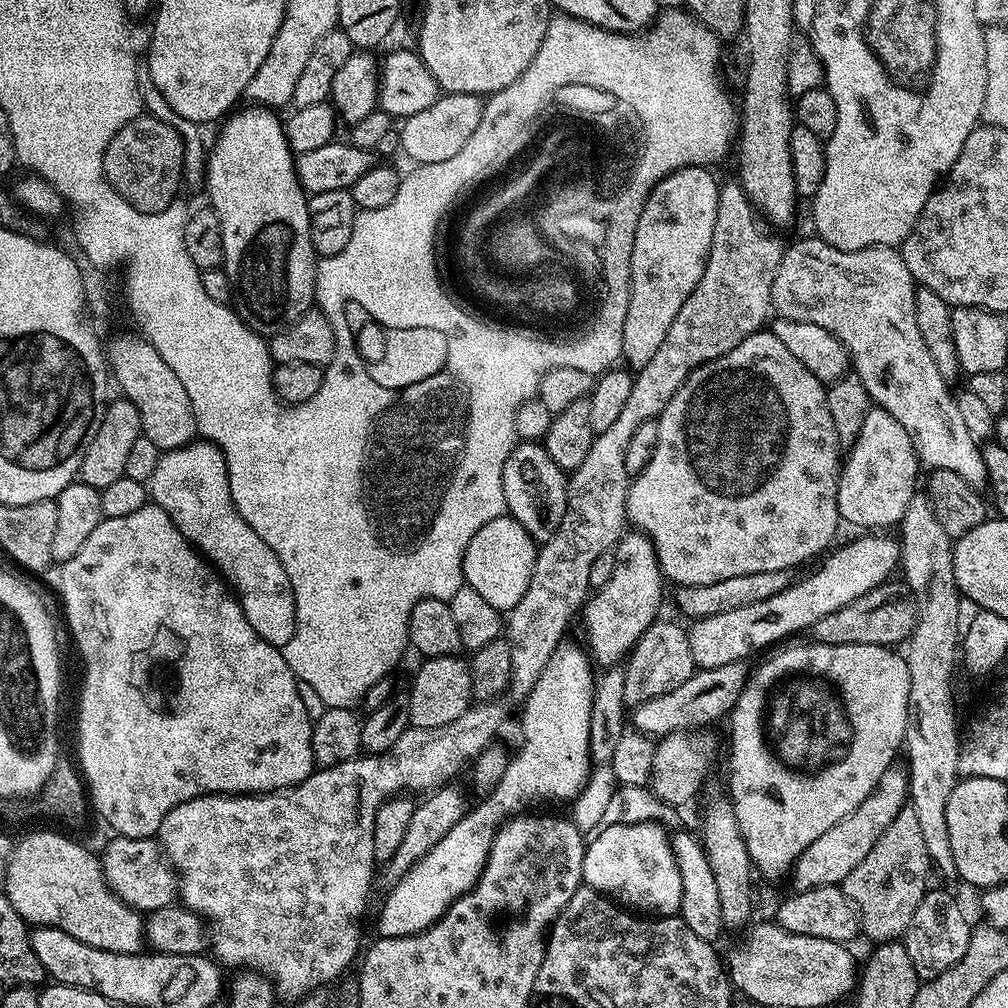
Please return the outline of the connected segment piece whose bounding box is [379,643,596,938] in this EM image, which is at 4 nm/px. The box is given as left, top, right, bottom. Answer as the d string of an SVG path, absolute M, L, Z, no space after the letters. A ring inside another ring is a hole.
M561 643L552 651L552 657L546 662L538 682L534 682L532 691L523 701L524 721L518 724L520 749L511 753L505 772L491 793L479 801L476 809L465 811L464 816L446 834L430 846L425 856L421 856L411 868L403 873L404 876L388 892L384 905L380 908L381 937L412 936L415 932L423 932L431 924L435 924L448 908L458 899L469 892L479 880L484 867L492 853L492 841L496 833L509 818L536 810L539 804L552 804L555 800L572 802L586 787L588 777L594 767L590 757L590 720L592 698L596 694L596 680L592 676L593 661L580 648L572 644Z

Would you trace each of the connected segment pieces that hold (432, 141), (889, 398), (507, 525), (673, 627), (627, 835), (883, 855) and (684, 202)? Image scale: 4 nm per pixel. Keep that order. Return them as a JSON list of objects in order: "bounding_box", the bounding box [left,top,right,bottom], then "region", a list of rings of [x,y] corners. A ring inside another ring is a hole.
[{"bounding_box":[399,92,485,165],"region":[[[449,92],[441,95],[440,99],[426,106],[426,110],[403,121],[404,128],[399,129],[403,155],[416,160],[412,162],[417,165],[446,162],[446,158],[451,158],[460,149],[462,142],[474,134],[484,113],[484,105],[485,101],[474,92]]]},{"bounding_box":[772,247,988,490],"region":[[[895,247],[873,248],[863,257],[864,269],[855,272],[848,265],[849,257],[836,254],[828,257],[807,256],[802,249],[785,251],[780,263],[772,274],[772,308],[782,320],[814,322],[822,330],[830,330],[844,344],[850,357],[854,375],[866,386],[869,401],[885,408],[896,419],[898,426],[910,434],[910,442],[916,451],[916,459],[921,465],[929,464],[929,469],[950,470],[969,489],[976,490],[980,483],[988,480],[981,445],[976,445],[964,416],[948,393],[949,381],[934,366],[930,350],[918,330],[916,321],[916,289],[910,270],[904,265],[904,257]]]},{"bounding_box":[464,514,538,610],"region":[[[505,514],[486,522],[478,534],[470,542],[464,555],[464,584],[478,590],[490,606],[497,610],[513,608],[526,594],[526,586],[530,582],[532,567],[538,551],[537,541],[524,529],[517,520]]]},{"bounding_box":[624,623,694,706],"region":[[[653,623],[631,649],[627,657],[628,668],[624,672],[626,686],[624,687],[624,702],[628,706],[637,706],[650,702],[682,686],[686,678],[690,678],[694,671],[692,655],[688,646],[688,635],[685,629],[676,624]]]},{"bounding_box":[583,820,682,916],"region":[[[646,820],[640,824],[601,827],[587,841],[584,850],[583,883],[597,892],[607,893],[629,909],[656,916],[677,915],[682,902],[682,878],[676,869],[676,853],[670,832],[668,836],[662,825]]]},{"bounding_box":[842,806,930,945],"region":[[[905,806],[900,812],[900,816],[894,818],[894,822],[890,822],[890,826],[886,826],[886,834],[882,834],[882,838],[878,838],[878,842],[874,842],[874,850],[870,850],[870,854],[866,854],[866,858],[862,858],[862,862],[858,862],[858,866],[854,866],[854,870],[850,870],[850,874],[846,874],[842,885],[844,897],[848,899],[848,903],[852,905],[858,917],[858,928],[862,936],[864,932],[865,938],[874,940],[872,942],[877,945],[896,942],[903,937],[904,933],[908,931],[910,918],[914,918],[914,910],[918,910],[918,902],[922,902],[924,893],[929,891],[928,868],[930,872],[926,842],[922,839],[918,818],[910,806]]]},{"bounding_box":[618,166,721,370],"region":[[[704,166],[680,168],[664,176],[652,187],[648,201],[644,204],[638,218],[638,230],[634,230],[634,254],[630,258],[630,282],[628,283],[628,305],[624,318],[618,325],[618,352],[624,355],[629,369],[639,370],[654,358],[658,346],[666,338],[666,330],[670,330],[670,322],[682,310],[682,302],[698,286],[698,278],[702,278],[704,263],[708,261],[708,251],[714,238],[714,222],[718,210],[718,198],[721,185],[711,176]]]}]

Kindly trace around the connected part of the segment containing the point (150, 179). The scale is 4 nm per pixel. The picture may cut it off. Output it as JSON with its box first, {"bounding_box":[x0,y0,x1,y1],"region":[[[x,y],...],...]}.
{"bounding_box":[104,114,185,212],"region":[[[141,114],[126,122],[110,138],[104,155],[104,173],[115,192],[139,212],[161,212],[177,199],[180,179],[184,172],[185,137],[172,124],[167,124],[157,116]]]}

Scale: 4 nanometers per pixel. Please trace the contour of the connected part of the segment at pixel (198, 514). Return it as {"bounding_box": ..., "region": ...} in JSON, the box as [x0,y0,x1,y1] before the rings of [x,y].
{"bounding_box":[150,438,296,649],"region":[[[197,438],[181,448],[169,448],[161,451],[158,462],[154,466],[154,474],[150,481],[150,496],[162,510],[172,519],[172,524],[188,539],[189,544],[214,565],[215,571],[230,585],[240,602],[246,622],[254,626],[254,630],[266,642],[275,648],[283,649],[296,632],[296,607],[294,594],[290,586],[290,578],[274,550],[262,542],[262,538],[238,514],[236,503],[232,497],[228,463],[224,451],[207,438]]]}

